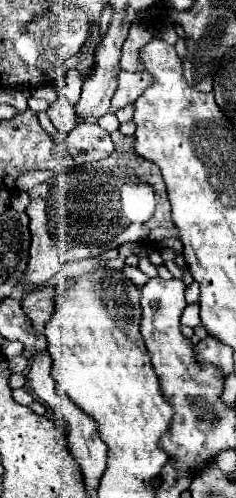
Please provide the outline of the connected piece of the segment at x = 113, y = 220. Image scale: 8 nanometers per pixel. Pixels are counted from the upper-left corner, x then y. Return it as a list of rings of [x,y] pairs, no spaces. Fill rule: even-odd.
[[[116,130],[112,132],[112,142],[114,142],[114,152],[102,162],[72,166],[66,172],[50,178],[50,182],[44,182],[28,192],[30,204],[26,208],[26,214],[30,216],[32,244],[30,244],[28,268],[16,286],[20,292],[26,294],[36,286],[44,284],[58,272],[60,264],[68,260],[96,258],[102,252],[122,242],[158,242],[164,238],[178,238],[178,230],[170,218],[170,202],[166,196],[160,168],[154,162],[134,154],[130,136],[124,136],[122,132]]]

